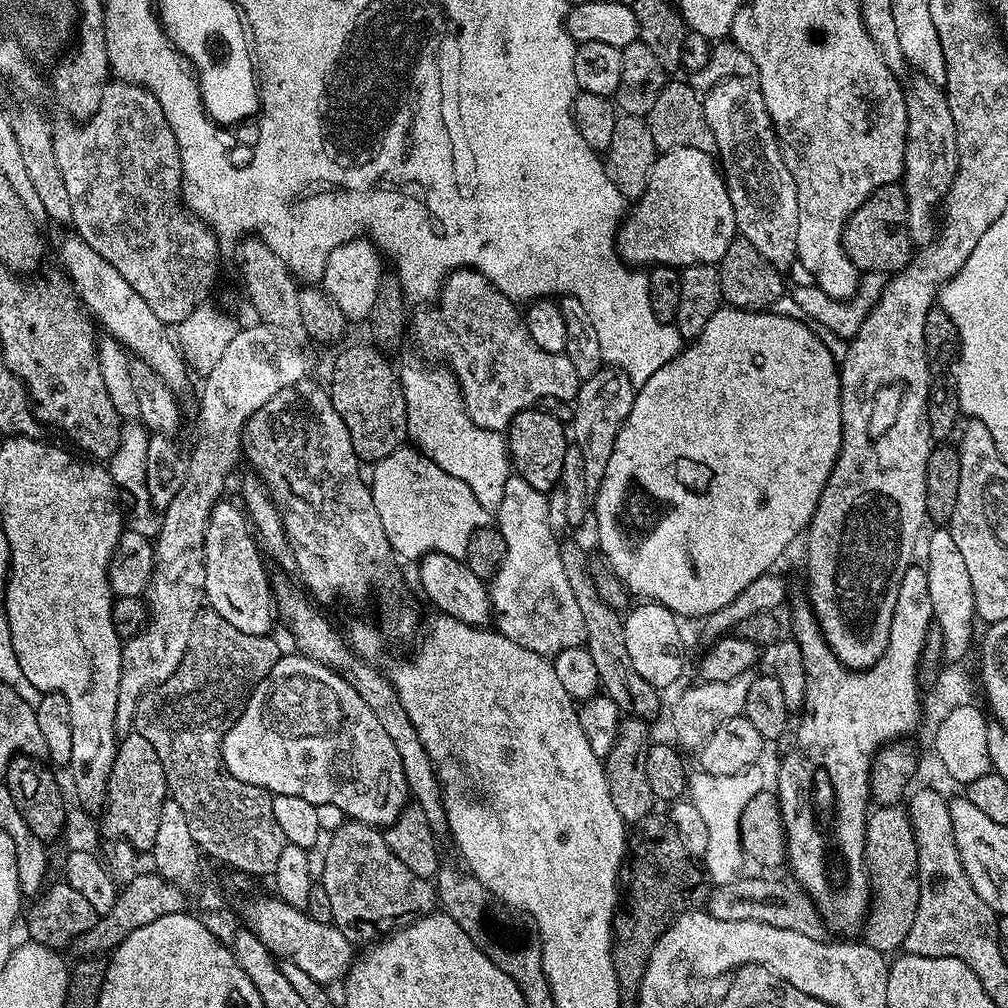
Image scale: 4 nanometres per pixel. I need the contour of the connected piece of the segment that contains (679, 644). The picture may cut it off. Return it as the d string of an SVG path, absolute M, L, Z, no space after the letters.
M655 602L637 604L640 605L629 616L627 614L623 617L627 653L630 654L630 659L634 662L634 670L657 690L664 690L664 688L670 687L684 672L684 640L680 637L681 621L675 612L661 604Z

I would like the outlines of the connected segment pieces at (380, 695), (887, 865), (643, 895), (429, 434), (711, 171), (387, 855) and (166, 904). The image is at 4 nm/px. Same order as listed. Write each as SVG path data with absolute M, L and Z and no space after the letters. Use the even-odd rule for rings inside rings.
M284 576L271 577L271 594L274 597L274 608L282 619L288 623L288 632L296 643L295 651L299 655L310 658L322 666L337 672L354 690L358 690L358 698L374 710L374 718L382 722L382 730L390 734L390 742L398 750L398 758L402 762L404 777L408 783L408 791L414 797L415 803L422 806L426 814L426 822L430 822L433 830L444 830L448 827L448 818L444 813L444 798L442 785L438 777L438 768L426 754L426 748L418 738L410 718L406 714L400 699L392 688L392 681L374 668L367 659L361 658L350 647L349 641L340 637L338 631L315 608L304 601L305 593L299 587L295 588ZM304 595L304 596L303 596ZM441 828L441 829L440 829Z
M876 806L869 811L864 827L864 861L868 864L870 911L862 925L863 943L885 954L899 953L910 934L910 926L914 926L920 897L918 848L903 807Z
M657 814L642 818L631 829L626 840L626 884L628 908L617 911L612 925L612 950L616 974L625 993L635 993L648 965L648 955L658 938L676 917L689 911L696 900L696 891L706 876L694 856L687 852L672 821Z
M447 366L416 368L403 373L404 401L408 404L408 435L419 451L431 458L446 474L462 478L482 502L486 511L496 513L502 506L502 490L510 475L510 457L505 437L478 426L468 417L460 395L460 383Z
M679 148L657 155L648 185L639 200L631 205L616 234L616 251L629 266L655 266L666 264L669 268L683 270L689 264L719 265L726 246L738 235L734 206L730 206L728 186L721 169L711 155L702 150Z
M353 819L344 823L348 824L342 825L328 840L322 876L330 897L332 919L337 925L380 924L383 920L404 922L429 915L437 907L435 887L396 857L394 850L386 846L379 827Z
M148 870L141 876L135 876L131 877L133 880L125 888L123 885L117 891L114 906L110 906L110 910L97 919L96 925L71 941L70 948L77 952L75 954L77 957L100 958L105 954L111 954L115 952L119 944L126 942L126 938L130 938L130 934L134 934L134 930L163 916L183 912L189 907L188 900L184 897L185 889L179 888L177 884L171 884L169 880L162 879L156 875L155 871Z

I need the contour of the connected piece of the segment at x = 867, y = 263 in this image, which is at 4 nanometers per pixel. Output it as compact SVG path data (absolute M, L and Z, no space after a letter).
M899 183L882 186L877 192L871 192L850 214L844 223L842 234L844 253L854 262L854 266L864 274L867 272L901 272L912 260L914 245L908 233L908 203L906 193Z

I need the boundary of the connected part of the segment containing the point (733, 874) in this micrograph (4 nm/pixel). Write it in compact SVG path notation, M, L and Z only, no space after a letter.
M696 770L689 775L686 792L691 804L702 816L708 835L702 849L702 868L713 885L728 884L741 875L740 867L746 863L746 856L741 851L740 815L746 809L746 804L765 788L766 782L756 770L739 772L733 776L711 776Z

